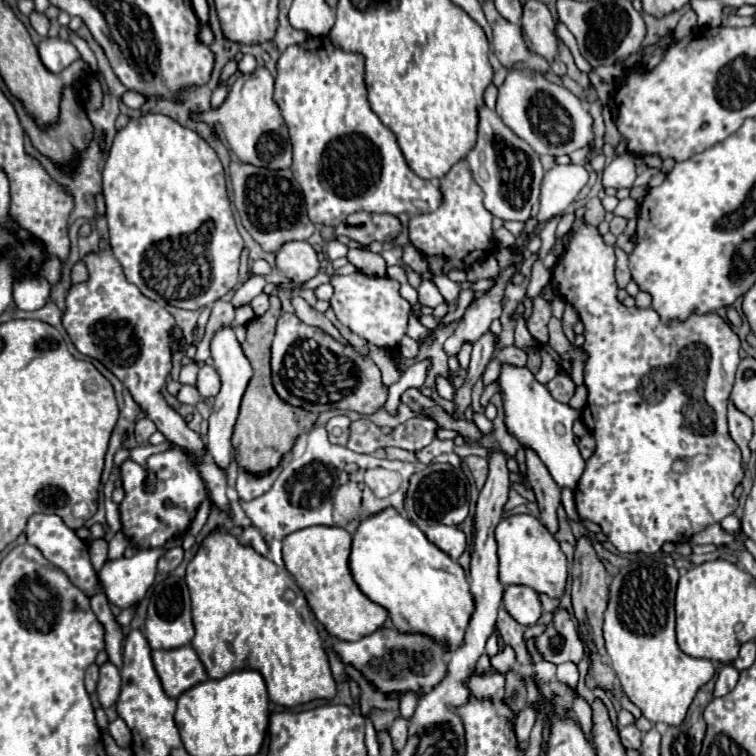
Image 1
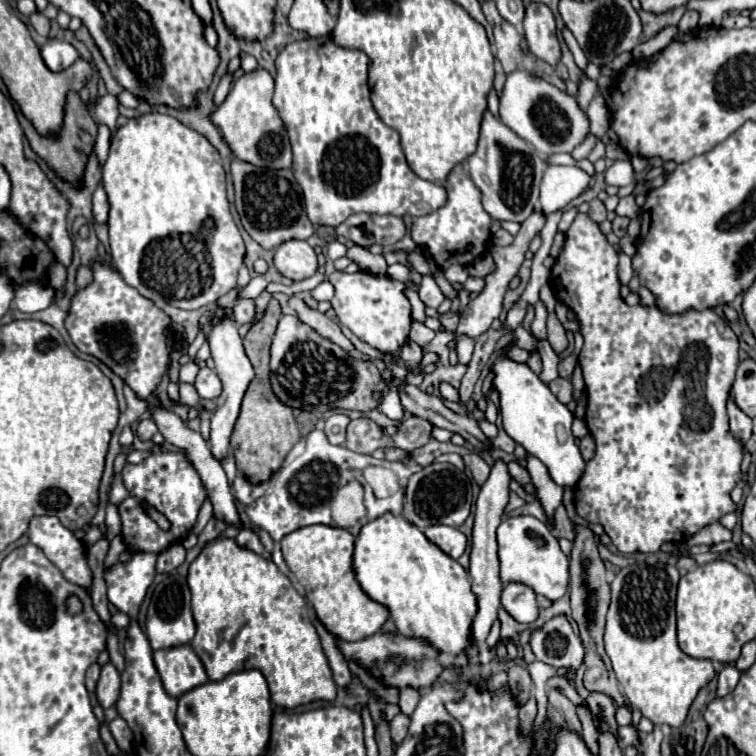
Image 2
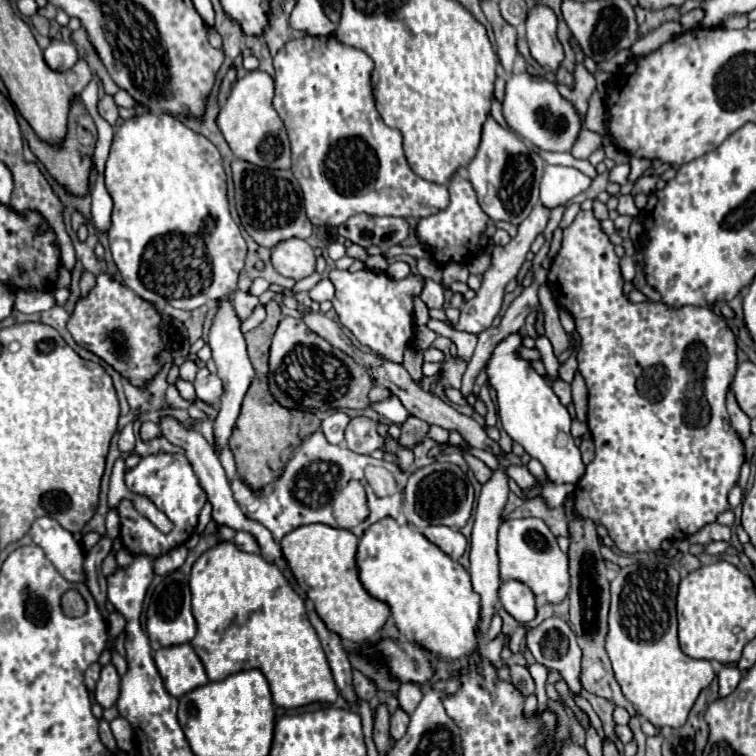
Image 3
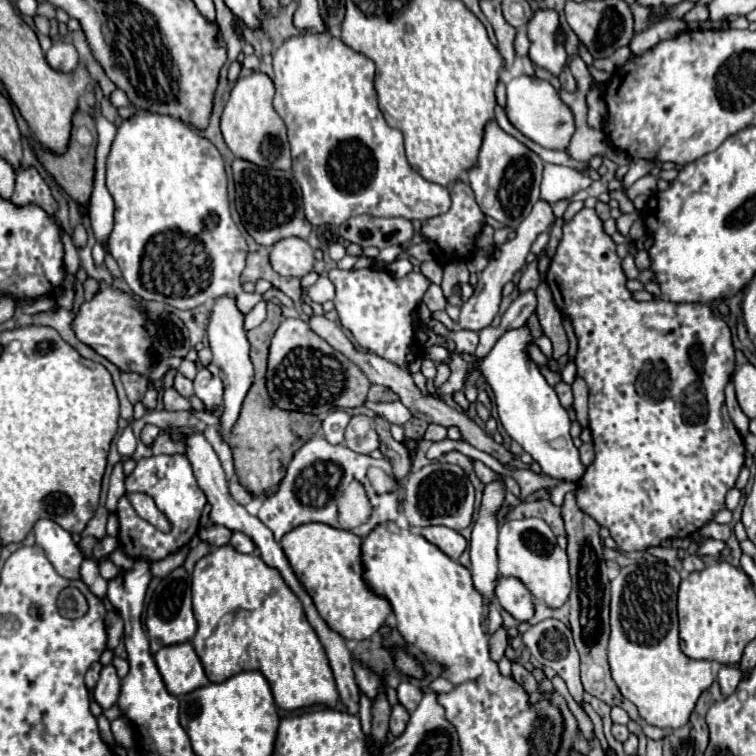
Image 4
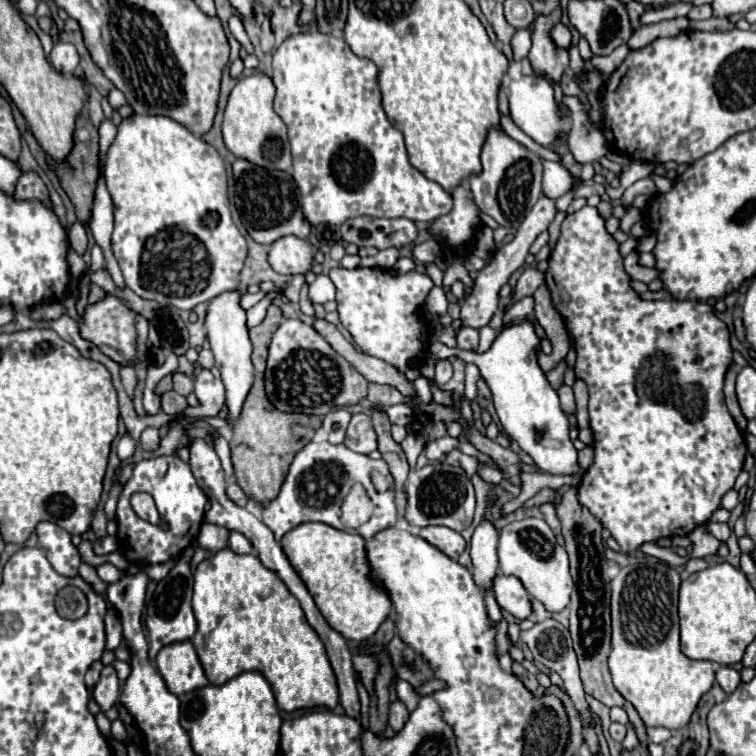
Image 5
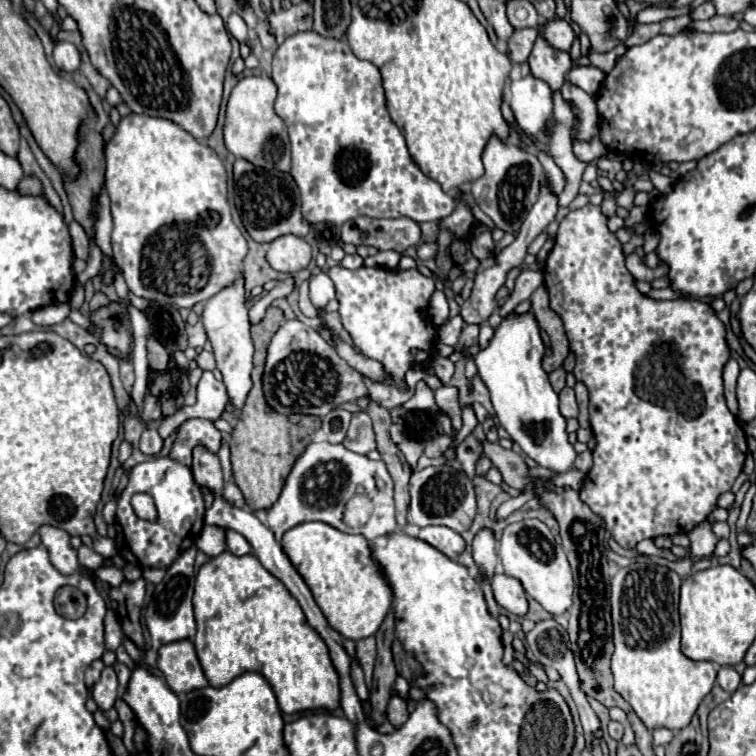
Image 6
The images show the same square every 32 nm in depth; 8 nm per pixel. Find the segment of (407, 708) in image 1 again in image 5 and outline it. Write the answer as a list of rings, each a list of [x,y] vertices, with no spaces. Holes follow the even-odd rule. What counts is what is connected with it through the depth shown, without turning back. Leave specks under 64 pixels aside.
[[[398,680],[396,682],[396,692],[398,692],[398,698],[406,704],[406,708],[412,712],[416,706],[418,706],[418,702],[420,702],[420,698],[416,696],[416,692],[414,692],[414,688],[406,682],[406,680]]]

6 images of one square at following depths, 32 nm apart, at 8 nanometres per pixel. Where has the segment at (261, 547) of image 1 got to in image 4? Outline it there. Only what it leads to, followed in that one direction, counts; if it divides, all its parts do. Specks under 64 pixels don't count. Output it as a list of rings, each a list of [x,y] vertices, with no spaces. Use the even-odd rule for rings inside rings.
[[[234,532],[234,534],[232,534],[230,546],[236,548],[236,552],[242,552],[242,554],[252,554],[252,552],[256,552],[254,542],[252,542],[246,534],[242,534],[242,532]]]

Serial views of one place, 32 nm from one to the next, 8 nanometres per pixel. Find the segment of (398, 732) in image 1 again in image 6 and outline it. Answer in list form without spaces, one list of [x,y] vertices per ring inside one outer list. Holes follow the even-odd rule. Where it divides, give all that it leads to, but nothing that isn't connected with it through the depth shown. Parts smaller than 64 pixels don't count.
[[[392,694],[390,702],[388,702],[386,716],[388,716],[388,720],[390,720],[396,728],[400,726],[400,722],[406,722],[406,720],[408,720],[408,706],[406,706],[406,700],[400,698],[398,694]]]

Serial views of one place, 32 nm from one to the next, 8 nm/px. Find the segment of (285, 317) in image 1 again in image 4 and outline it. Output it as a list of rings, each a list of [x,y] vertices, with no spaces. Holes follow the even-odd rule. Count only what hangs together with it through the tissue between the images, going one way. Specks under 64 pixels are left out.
[[[298,318],[282,320],[270,344],[266,388],[272,402],[282,410],[328,414],[334,408],[362,406],[370,388],[368,378],[324,338],[316,336],[306,322]]]

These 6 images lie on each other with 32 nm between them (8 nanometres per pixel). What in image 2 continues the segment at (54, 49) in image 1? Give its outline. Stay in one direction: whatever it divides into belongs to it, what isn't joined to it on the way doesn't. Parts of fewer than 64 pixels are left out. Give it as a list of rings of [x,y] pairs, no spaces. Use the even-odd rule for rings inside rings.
[[[52,38],[46,46],[42,46],[42,58],[52,72],[62,72],[78,60],[78,52],[70,42]]]

